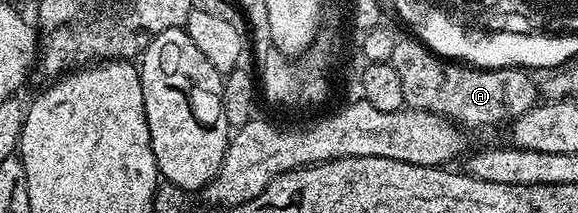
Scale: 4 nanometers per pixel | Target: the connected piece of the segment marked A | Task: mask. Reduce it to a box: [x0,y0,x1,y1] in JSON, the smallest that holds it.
[389,36,540,128]

